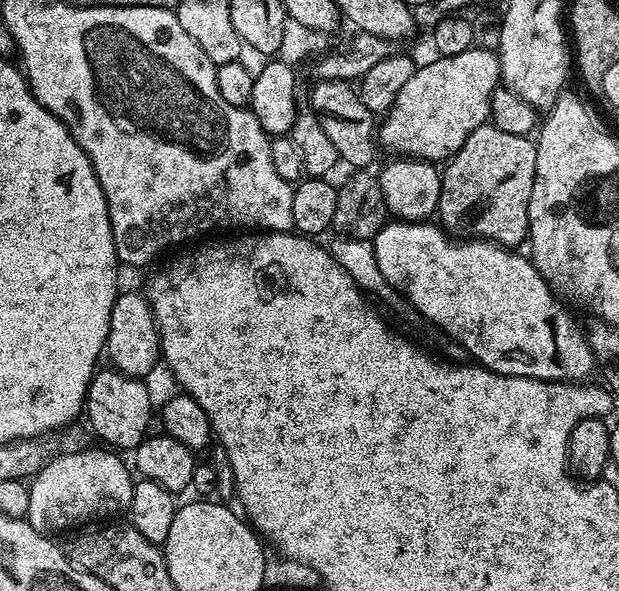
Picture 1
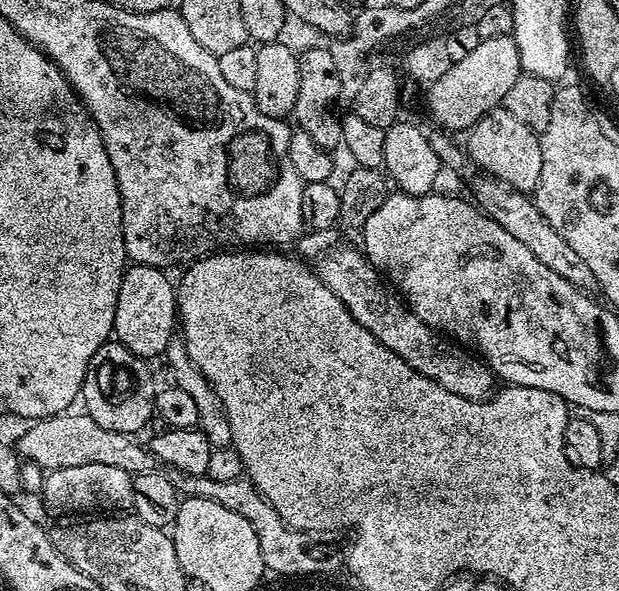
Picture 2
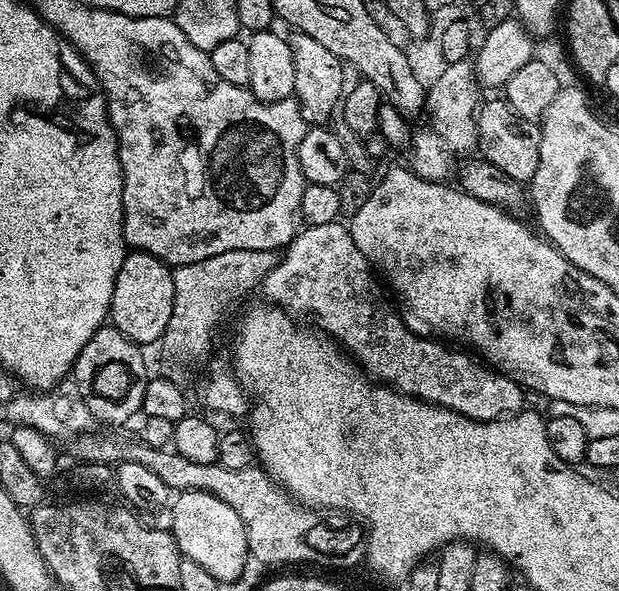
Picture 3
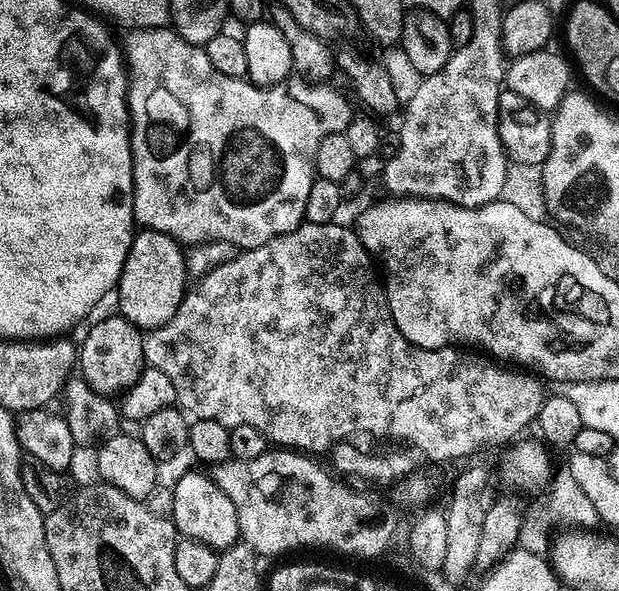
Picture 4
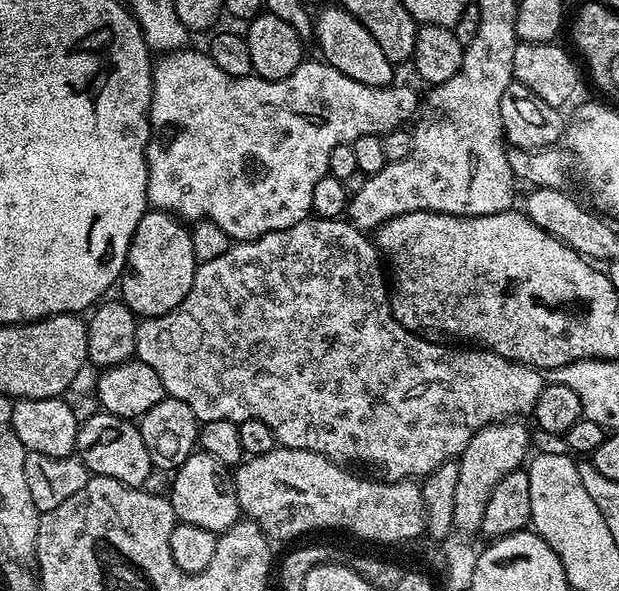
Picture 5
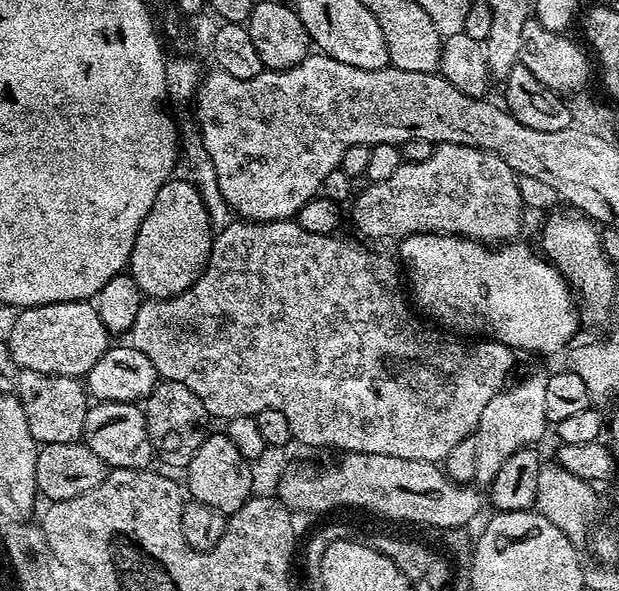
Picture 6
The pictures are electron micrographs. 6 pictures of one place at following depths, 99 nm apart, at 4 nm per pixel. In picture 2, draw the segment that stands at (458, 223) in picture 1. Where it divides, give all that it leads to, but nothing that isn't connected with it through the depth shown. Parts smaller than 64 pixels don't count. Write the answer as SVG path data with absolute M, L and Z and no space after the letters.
M499 107L487 112L473 128L467 129L467 136L467 159L476 163L481 173L525 194L535 189L542 170L542 146L537 129L526 126L526 122L518 122L514 114Z

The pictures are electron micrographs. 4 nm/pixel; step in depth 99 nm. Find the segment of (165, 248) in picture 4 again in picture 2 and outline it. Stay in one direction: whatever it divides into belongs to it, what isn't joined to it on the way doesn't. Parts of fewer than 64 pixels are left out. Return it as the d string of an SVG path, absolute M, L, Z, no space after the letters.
M132 264L125 267L124 277L120 279L112 330L122 347L145 362L152 362L155 356L163 357L168 344L174 340L174 329L178 324L176 288L173 281L172 284L168 281L168 276L163 268Z

